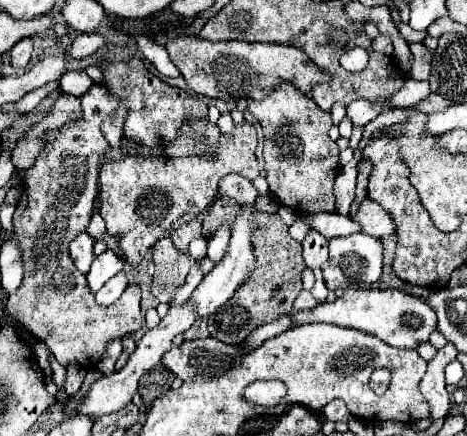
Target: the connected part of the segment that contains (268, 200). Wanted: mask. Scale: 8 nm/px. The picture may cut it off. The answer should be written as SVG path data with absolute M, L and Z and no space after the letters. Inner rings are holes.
M267 193L267 195L259 195L259 201L255 207L247 209L243 207L239 217L235 219L235 225L233 225L233 235L231 235L231 243L229 243L229 251L225 255L225 259L221 263L217 263L213 267L211 273L207 273L201 281L201 285L193 291L191 295L191 303L195 305L195 313L197 313L197 319L203 319L203 317L209 317L213 315L221 305L225 305L231 297L231 293L235 293L235 289L239 285L243 285L243 281L249 277L251 269L255 269L255 257L253 257L253 249L251 249L251 233L255 231L255 221L253 221L253 215L255 213L277 213L279 209L279 201L275 195Z

